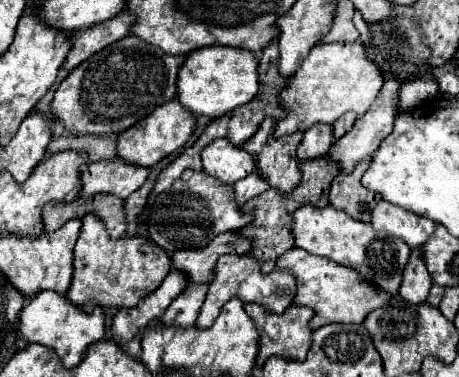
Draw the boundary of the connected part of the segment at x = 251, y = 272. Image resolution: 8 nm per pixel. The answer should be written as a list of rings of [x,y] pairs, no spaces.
[[[223,255],[223,259],[219,259],[219,263],[215,265],[213,281],[209,283],[209,291],[207,291],[207,297],[203,301],[203,307],[199,311],[195,325],[199,329],[211,327],[211,323],[217,319],[221,307],[233,297],[241,299],[243,303],[263,305],[271,313],[279,315],[291,305],[291,301],[295,297],[295,279],[293,279],[291,271],[277,271],[277,269],[263,275],[259,271],[259,263],[255,259],[251,259],[249,255]]]

